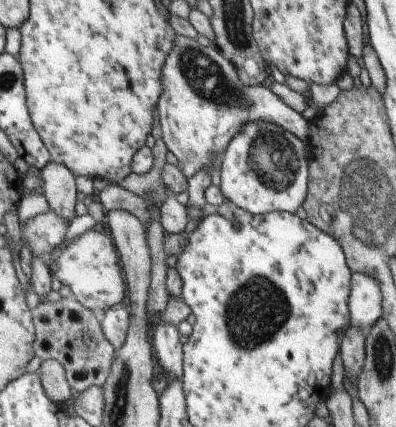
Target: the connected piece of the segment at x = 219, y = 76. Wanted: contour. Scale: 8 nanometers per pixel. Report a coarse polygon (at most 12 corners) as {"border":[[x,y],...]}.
{"border":[[175,35],[160,72],[160,138],[185,179],[246,122],[305,143],[310,122],[242,86],[214,47]]}

